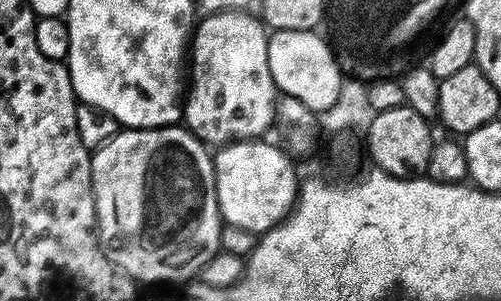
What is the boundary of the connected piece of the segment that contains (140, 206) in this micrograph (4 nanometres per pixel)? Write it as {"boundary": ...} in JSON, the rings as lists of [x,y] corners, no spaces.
{"boundary":[[[184,125],[156,126],[153,130],[118,129],[117,135],[92,151],[93,191],[97,239],[106,256],[128,278],[144,282],[177,282],[206,266],[221,250],[223,219],[217,203],[217,181],[210,147]]]}

